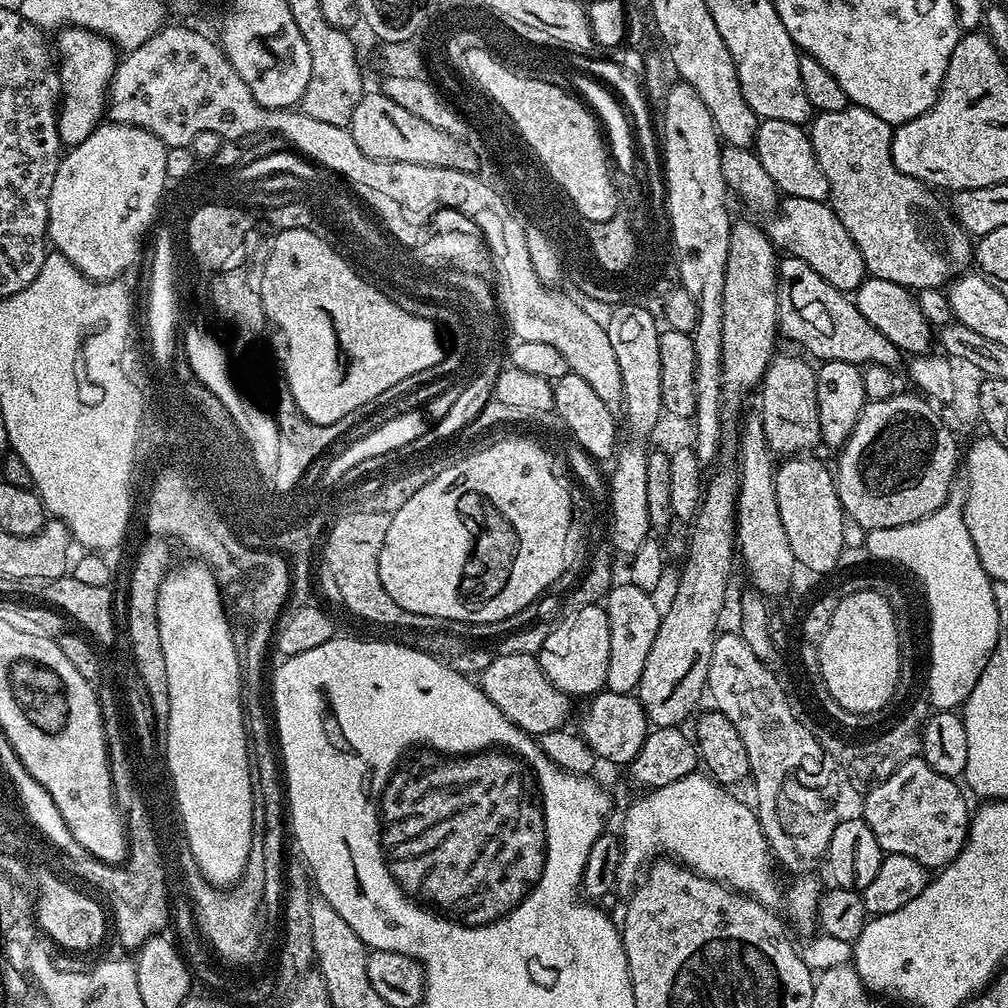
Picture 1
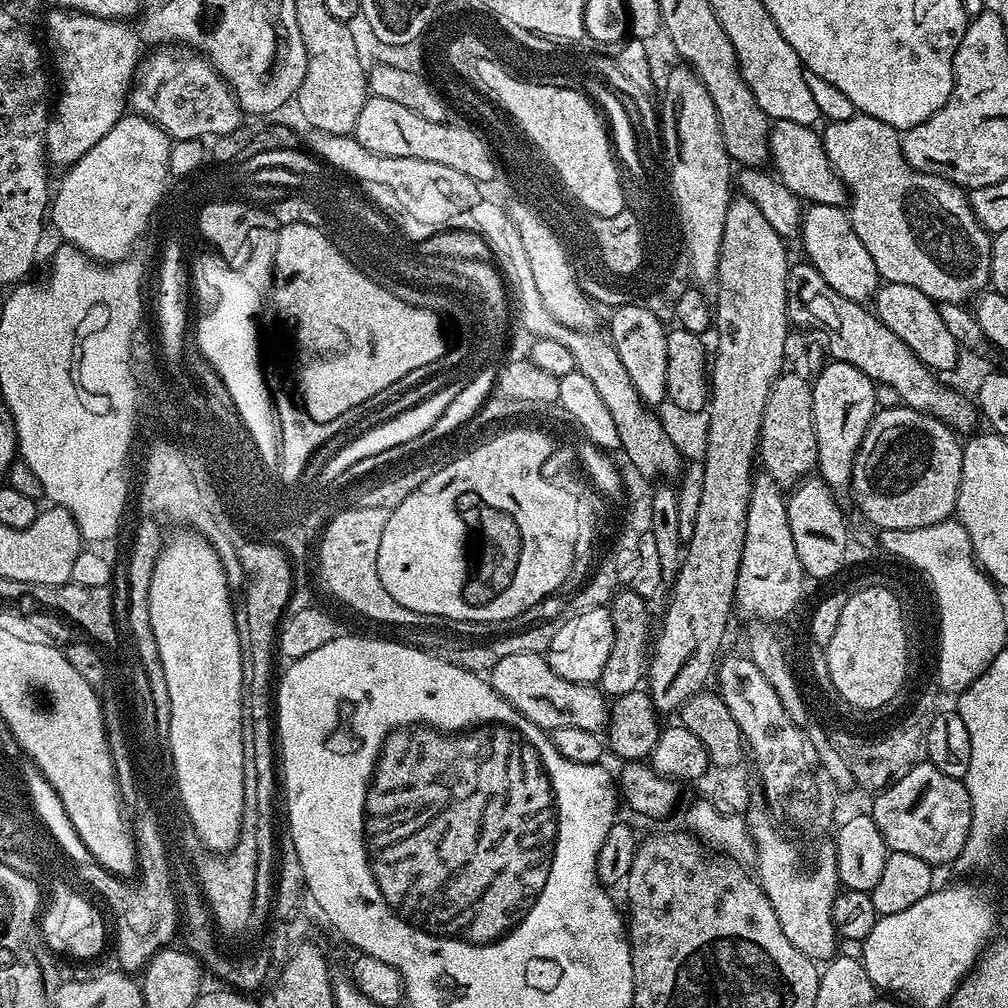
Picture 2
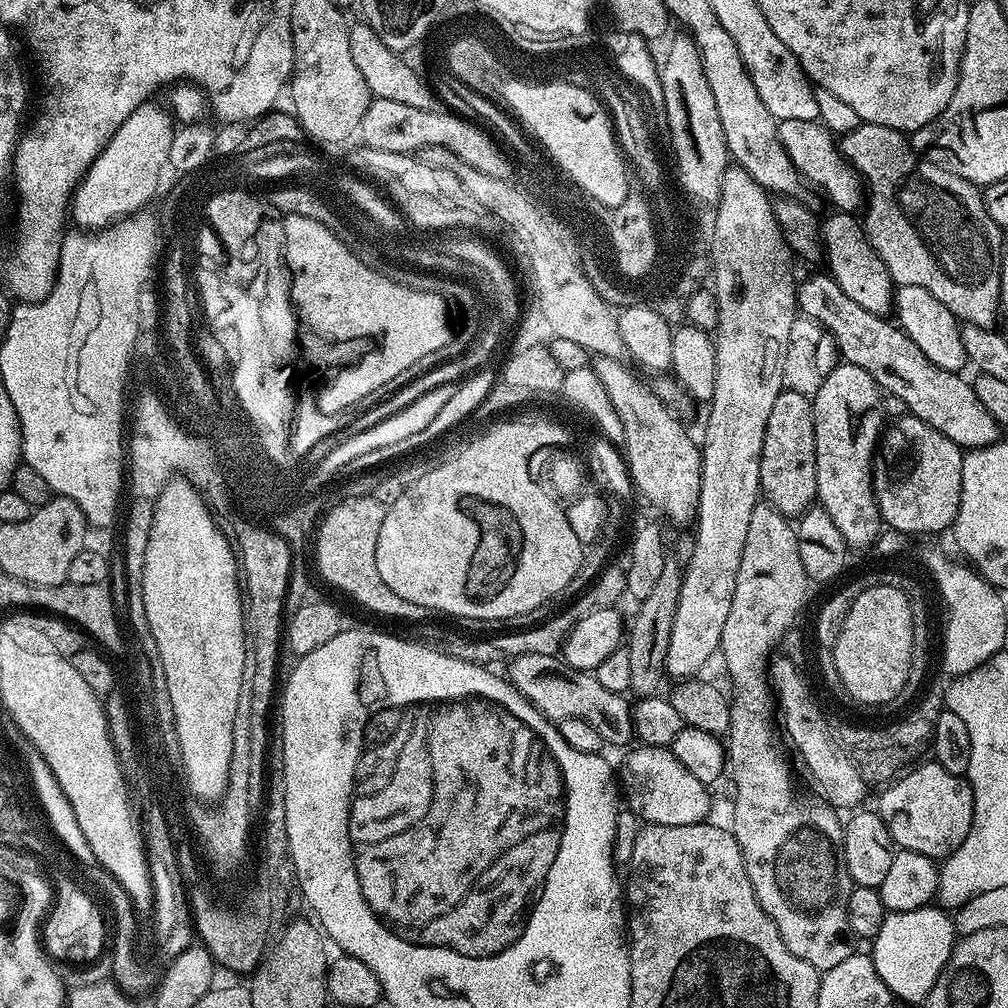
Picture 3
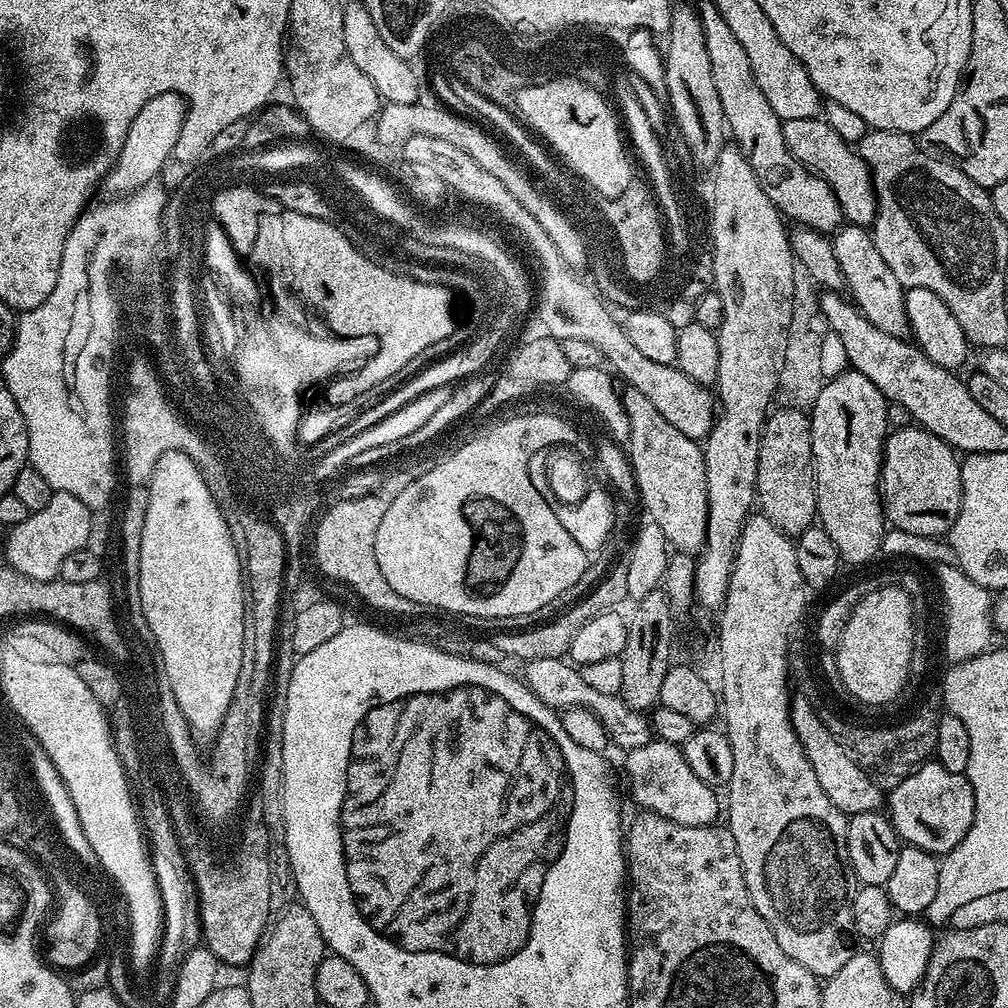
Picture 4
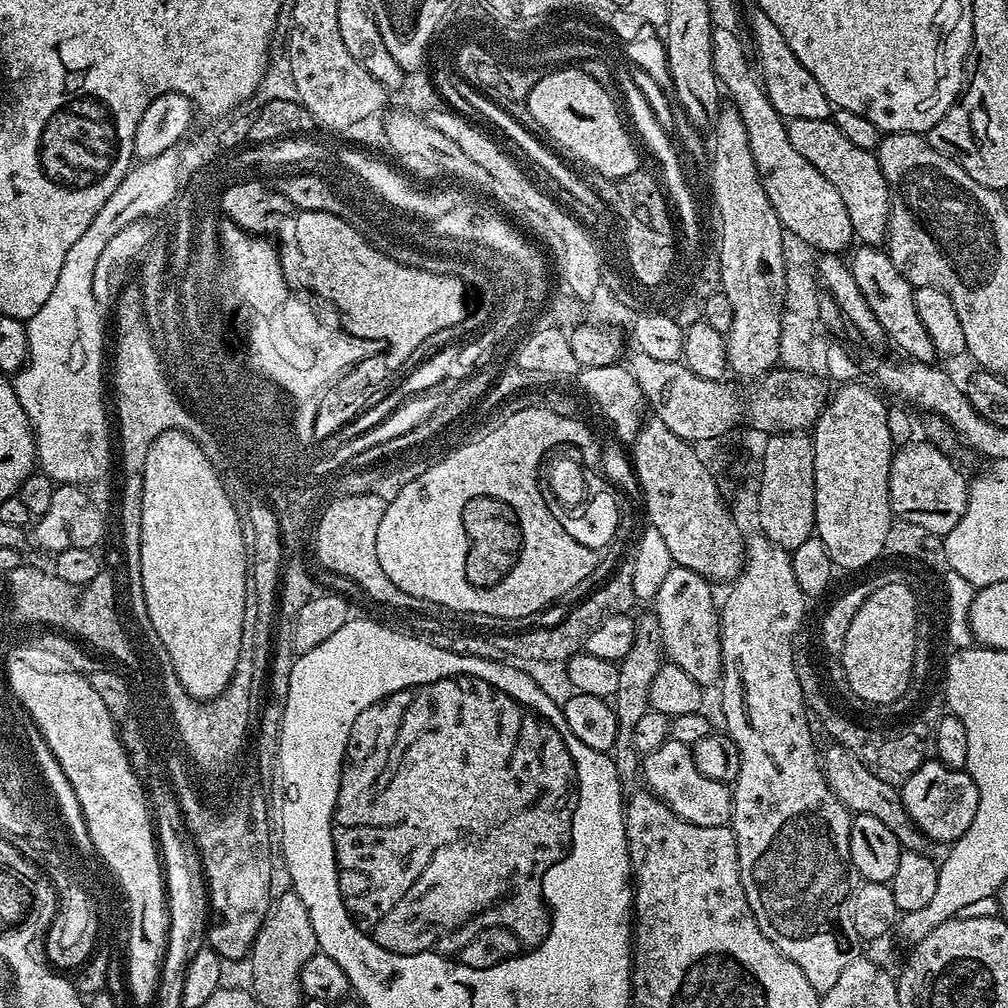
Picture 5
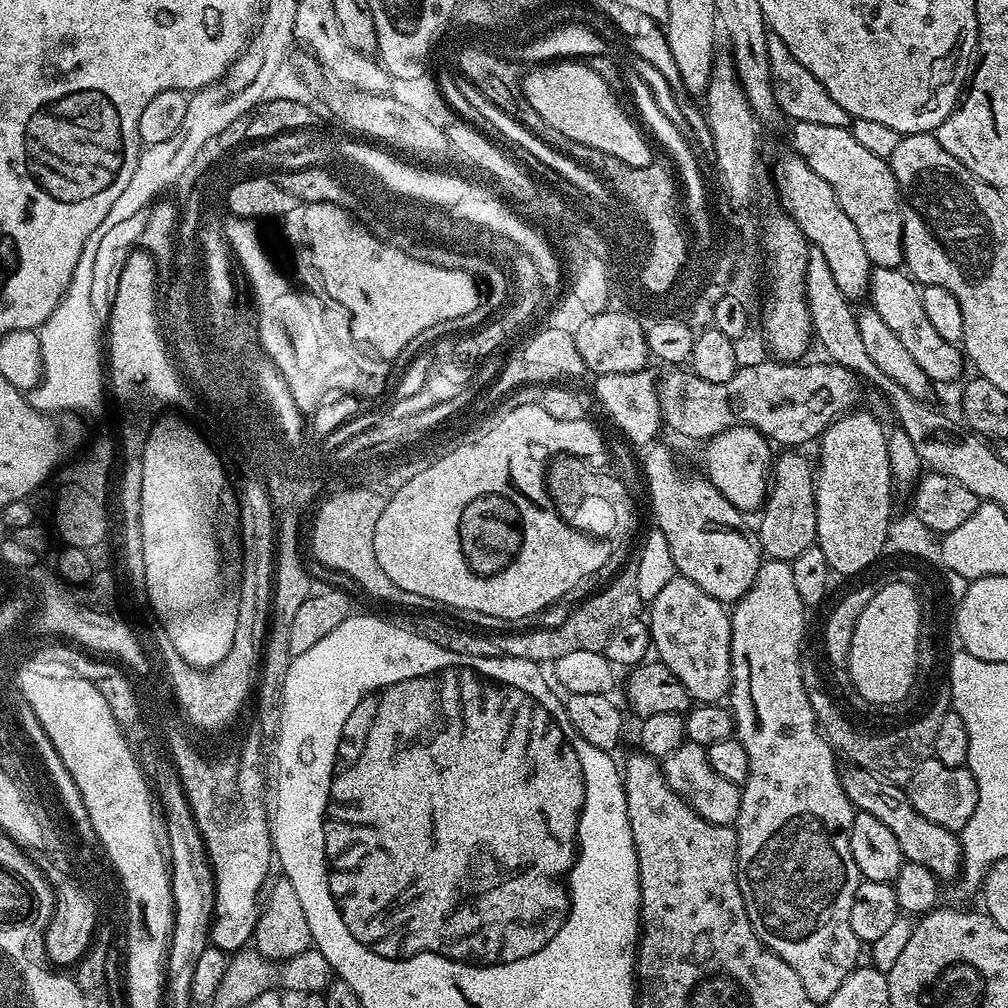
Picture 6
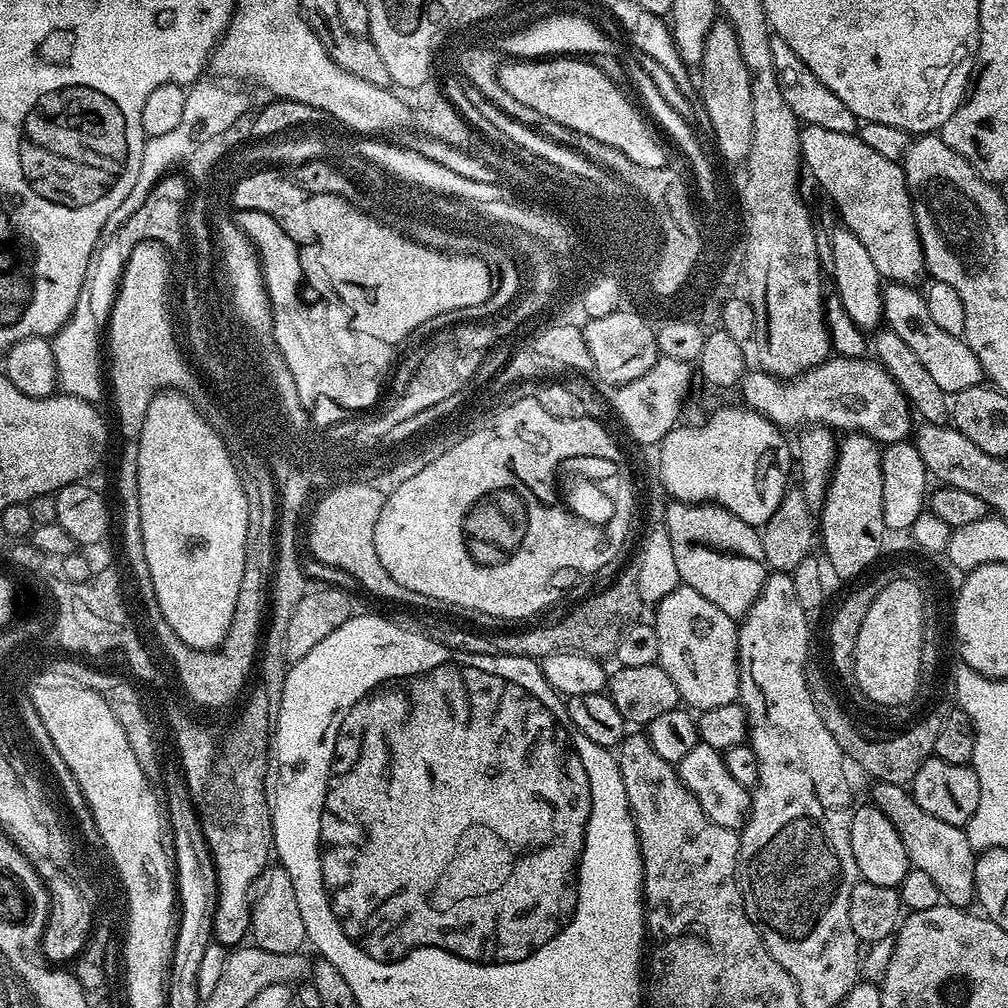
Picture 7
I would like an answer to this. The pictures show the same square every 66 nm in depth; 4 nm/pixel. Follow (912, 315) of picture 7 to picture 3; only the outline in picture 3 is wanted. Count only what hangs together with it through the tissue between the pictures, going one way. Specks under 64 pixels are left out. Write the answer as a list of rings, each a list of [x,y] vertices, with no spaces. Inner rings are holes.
[[[833,211],[831,215],[822,224],[823,259],[828,262],[827,271],[850,302],[858,302],[858,306],[870,310],[870,314],[887,317],[894,308],[894,285],[890,274],[864,237],[857,217],[851,212]]]

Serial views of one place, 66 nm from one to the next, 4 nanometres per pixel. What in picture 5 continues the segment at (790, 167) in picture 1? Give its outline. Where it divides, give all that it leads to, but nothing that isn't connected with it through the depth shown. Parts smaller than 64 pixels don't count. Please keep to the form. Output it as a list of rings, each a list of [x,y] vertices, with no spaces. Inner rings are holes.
[[[798,118],[788,120],[787,126],[794,150],[798,150],[798,154],[802,154],[802,158],[806,158],[806,162],[810,162],[810,166],[820,171],[833,184],[834,190],[838,190],[850,214],[853,237],[864,246],[883,245],[888,235],[888,211],[892,201],[888,198],[888,183],[878,166],[875,152],[854,146],[831,119]]]

